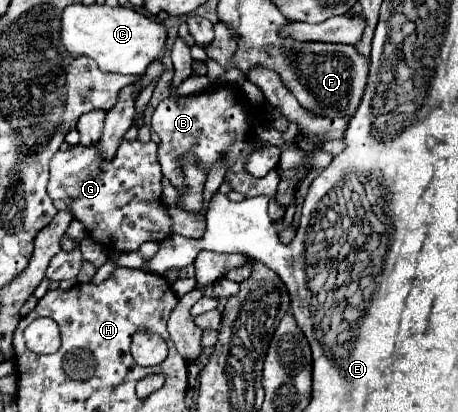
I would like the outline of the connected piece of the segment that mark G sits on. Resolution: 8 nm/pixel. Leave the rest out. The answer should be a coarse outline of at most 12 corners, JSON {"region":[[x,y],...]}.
{"region":[[158,145],[50,159],[48,195],[110,251],[172,235]]}

